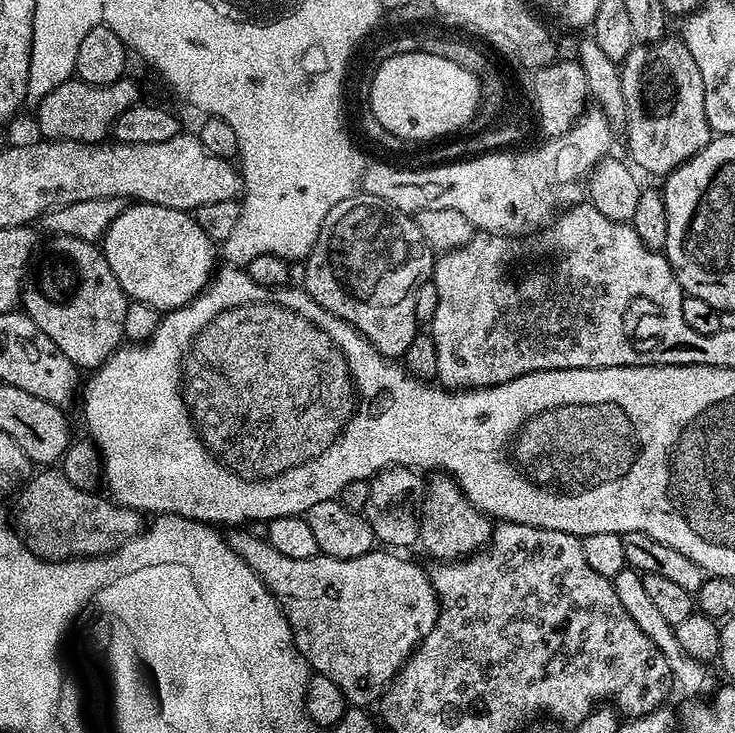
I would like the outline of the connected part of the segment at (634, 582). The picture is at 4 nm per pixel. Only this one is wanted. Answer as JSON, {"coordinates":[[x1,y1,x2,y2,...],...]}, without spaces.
{"coordinates":[[625,570,611,577,611,582,618,594,618,602,622,602,626,614,630,614,630,618,634,618,634,622,638,622,638,630,642,630,642,634,646,634,646,638,650,638,650,642,654,642,654,646,658,646,658,650,662,650,662,658,666,658,666,666,670,666,671,683,674,685,675,691,677,688,682,694,681,697,684,698,707,697,718,684,718,681,712,677,711,670,708,669,711,667,703,660,690,658,690,654,686,654,686,650,682,650,682,646,678,646,674,625,666,622,666,618,662,618,662,614,654,607,653,600,646,594,644,576,635,570]]}

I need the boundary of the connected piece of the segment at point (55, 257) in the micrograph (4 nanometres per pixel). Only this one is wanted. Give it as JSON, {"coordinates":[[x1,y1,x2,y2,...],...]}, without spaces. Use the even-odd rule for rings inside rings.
{"coordinates":[[58,235,48,238,45,244,43,241,28,261,20,299,23,311,47,334,50,342,54,342,54,346,58,346,58,350,81,370,99,368,121,347,125,339,123,322,130,297,122,290,118,278,114,278,114,270,110,270,103,251,96,244]]}

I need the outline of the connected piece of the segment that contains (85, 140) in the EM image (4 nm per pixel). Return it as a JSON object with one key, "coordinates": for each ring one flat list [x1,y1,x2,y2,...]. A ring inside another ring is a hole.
{"coordinates":[[73,78,62,86,50,90,50,94,39,97,36,108,36,124,40,127,40,136,45,140,73,140,83,144,99,144,111,133,112,123,126,110,141,103,140,88,131,78,125,78,113,84,87,84,85,80]]}

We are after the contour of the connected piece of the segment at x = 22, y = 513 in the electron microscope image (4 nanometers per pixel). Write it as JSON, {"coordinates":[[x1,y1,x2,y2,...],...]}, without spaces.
{"coordinates":[[44,468,33,473,17,495,19,498,16,504,16,521,14,521,17,536,36,557,52,563,85,556,108,556,116,552,143,527,143,517,132,508,122,507,114,500,96,494,98,493,84,491,69,484,61,469]]}

